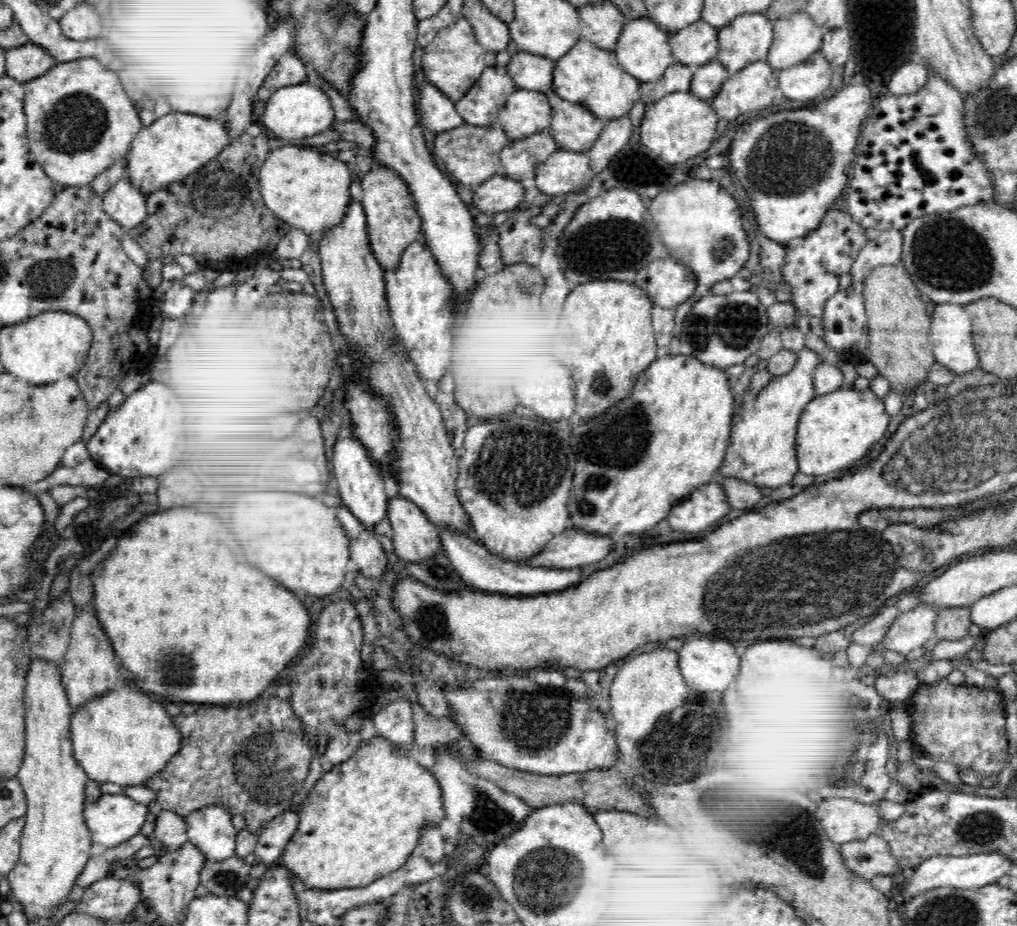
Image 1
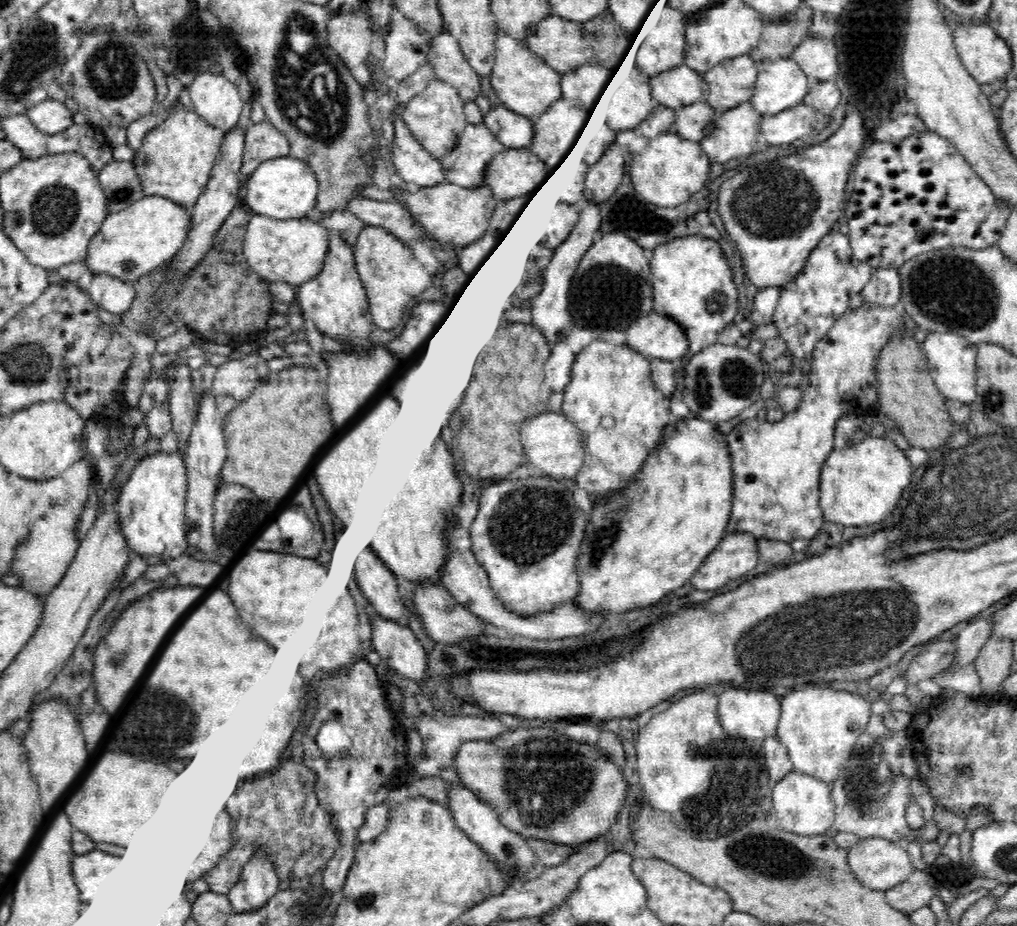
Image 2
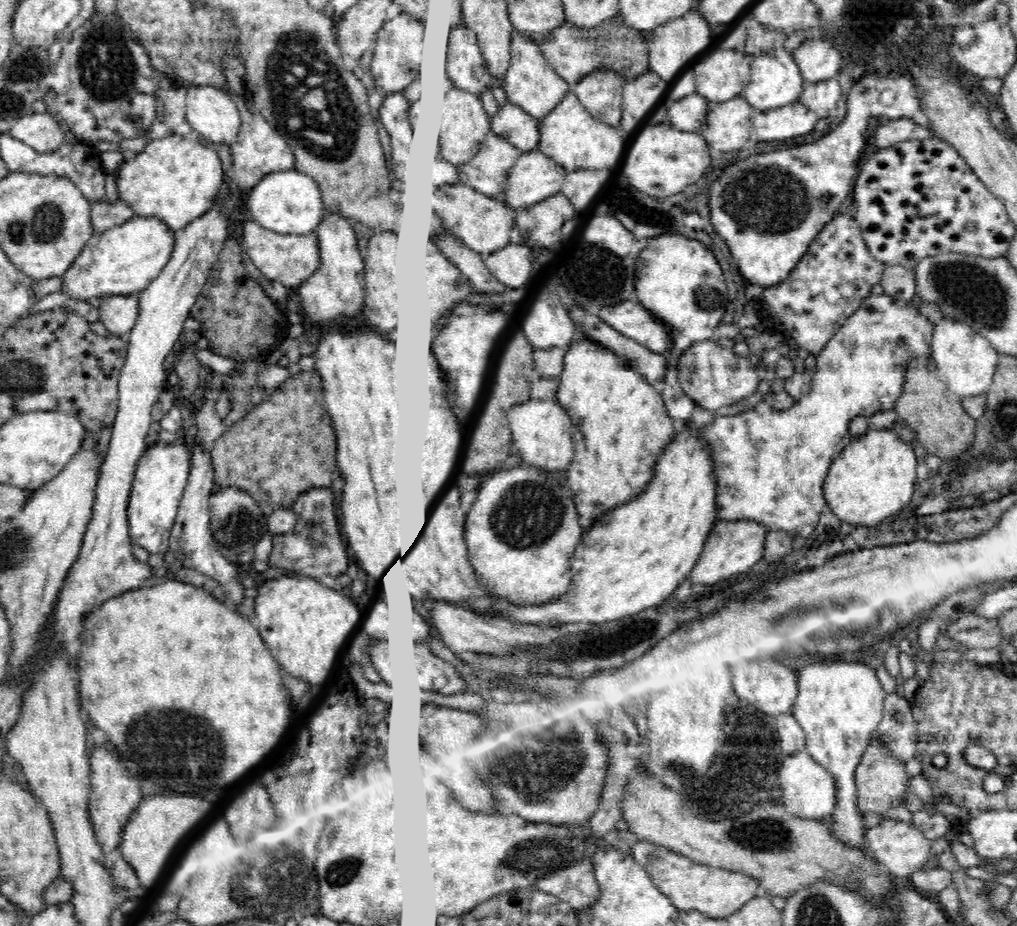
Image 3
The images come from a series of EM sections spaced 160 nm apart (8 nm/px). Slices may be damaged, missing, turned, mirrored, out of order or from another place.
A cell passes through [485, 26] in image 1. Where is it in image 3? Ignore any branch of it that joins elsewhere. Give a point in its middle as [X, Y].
[465, 64]

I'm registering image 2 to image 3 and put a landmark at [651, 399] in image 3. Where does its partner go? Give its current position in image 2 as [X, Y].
[655, 405]

